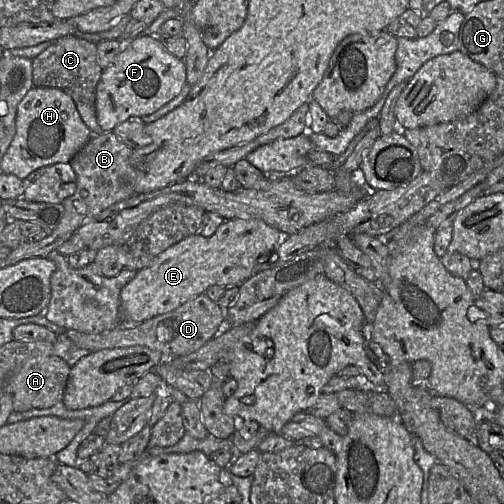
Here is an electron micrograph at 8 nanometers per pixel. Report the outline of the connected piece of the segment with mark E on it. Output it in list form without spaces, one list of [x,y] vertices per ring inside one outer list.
[[[231,219],[225,220],[216,230],[216,232],[210,237],[204,237],[199,233],[195,235],[191,235],[178,243],[172,245],[161,254],[159,254],[147,267],[140,269],[136,272],[135,277],[127,283],[120,292],[120,312],[124,322],[126,323],[142,323],[145,322],[153,317],[156,317],[161,314],[168,313],[172,310],[175,310],[182,304],[192,300],[193,298],[204,294],[205,291],[212,285],[219,285],[222,287],[240,287],[242,283],[247,280],[249,277],[254,275],[254,268],[257,264],[262,262],[267,263],[270,261],[270,258],[264,261],[264,258],[268,257],[274,251],[277,251],[278,254],[278,247],[279,242],[282,239],[282,233],[277,229],[269,226],[264,221],[259,219]]]

